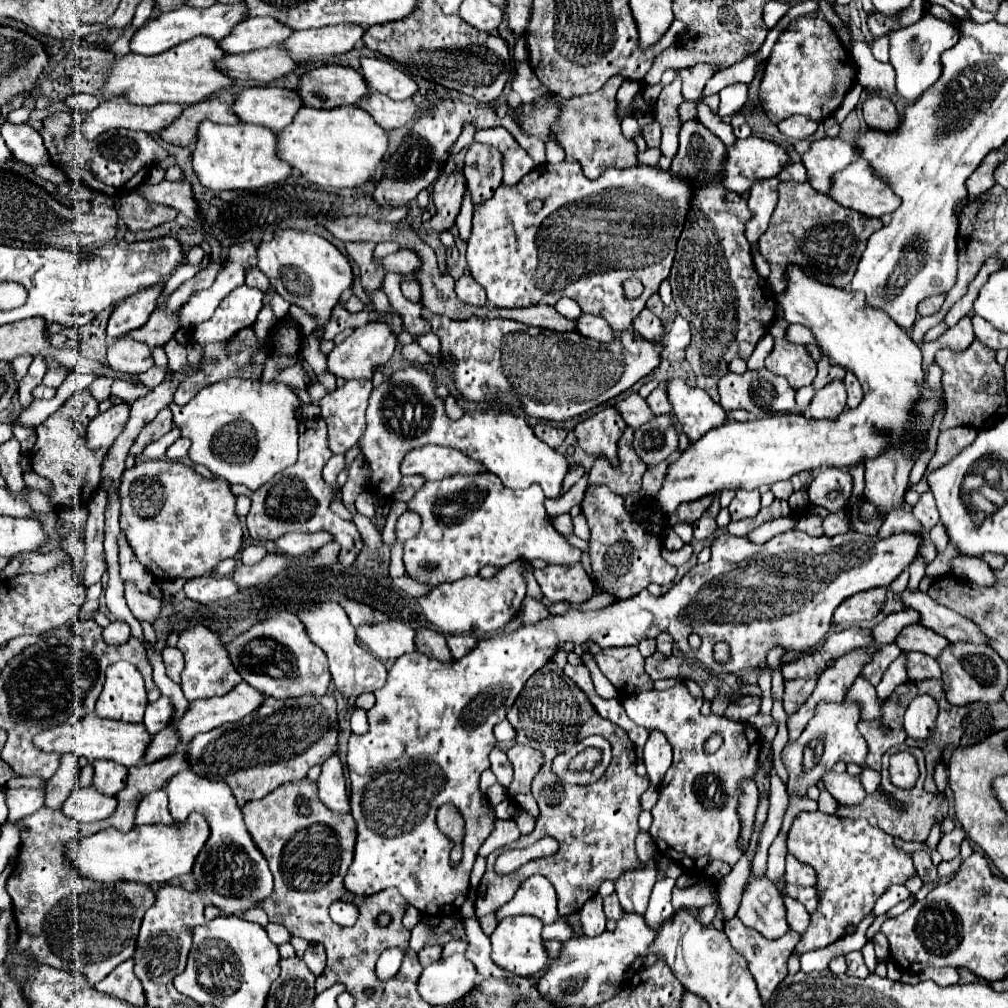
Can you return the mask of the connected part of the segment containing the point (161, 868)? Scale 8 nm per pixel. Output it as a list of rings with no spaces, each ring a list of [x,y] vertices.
[[[192,813],[186,823],[166,825],[136,825],[128,833],[118,829],[106,829],[96,835],[84,837],[80,841],[68,841],[64,851],[66,865],[78,873],[78,877],[86,877],[98,883],[114,883],[116,881],[140,881],[144,885],[150,883],[168,883],[180,875],[192,871],[194,859],[204,847],[210,835],[208,823],[200,813]]]

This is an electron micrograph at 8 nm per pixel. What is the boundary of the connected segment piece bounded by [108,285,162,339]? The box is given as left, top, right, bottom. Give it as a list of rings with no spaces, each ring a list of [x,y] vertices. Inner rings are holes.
[[[162,285],[144,289],[142,293],[136,293],[134,297],[126,297],[126,301],[120,301],[110,319],[108,319],[108,337],[118,339],[124,333],[142,327],[150,313],[156,309],[156,299],[162,291]]]

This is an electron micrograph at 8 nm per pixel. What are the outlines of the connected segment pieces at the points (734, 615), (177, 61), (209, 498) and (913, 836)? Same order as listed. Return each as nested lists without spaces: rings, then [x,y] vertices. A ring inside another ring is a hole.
[[[786,531],[766,541],[764,545],[754,545],[746,541],[746,537],[732,537],[730,533],[724,533],[714,539],[710,547],[710,561],[706,565],[692,567],[668,593],[660,597],[654,597],[644,589],[630,599],[616,601],[598,611],[574,609],[558,617],[548,617],[540,623],[524,625],[514,633],[494,633],[484,637],[466,657],[452,663],[430,659],[418,651],[398,657],[388,671],[386,685],[374,691],[376,703],[368,711],[370,731],[366,735],[352,735],[348,741],[348,777],[352,799],[350,813],[358,825],[358,839],[354,849],[354,861],[348,869],[348,875],[344,877],[344,885],[356,895],[372,895],[386,887],[396,887],[408,903],[412,903],[422,915],[428,917],[450,917],[458,913],[469,893],[470,873],[478,855],[478,843],[484,843],[496,821],[496,817],[490,817],[490,809],[484,807],[478,789],[480,773],[490,767],[488,755],[496,745],[492,727],[506,719],[506,709],[516,701],[524,683],[530,679],[532,673],[548,663],[560,643],[572,641],[582,645],[592,639],[602,649],[606,649],[638,645],[646,637],[656,637],[658,633],[668,631],[686,657],[700,661],[716,675],[736,673],[742,669],[754,671],[766,663],[766,655],[776,647],[782,647],[786,653],[804,653],[808,649],[814,649],[828,633],[834,609],[854,593],[872,587],[888,587],[916,559],[920,543],[922,537],[910,533],[878,539],[856,531],[848,531],[846,535],[836,537],[812,537],[802,531]],[[750,597],[764,599],[752,601],[750,611]],[[690,633],[698,633],[702,637],[702,647],[698,651],[692,651],[688,647]],[[738,633],[742,635],[740,657],[736,655],[736,639],[728,639],[736,637]],[[718,641],[728,641],[734,649],[734,659],[730,659],[726,665],[718,665],[712,659],[712,647]],[[442,803],[456,805],[466,821],[464,855],[458,865],[450,863],[452,841],[448,841],[446,835],[438,833],[436,827],[436,809]]]
[[[194,37],[182,45],[176,45],[174,49],[168,49],[166,53],[160,53],[158,57],[142,57],[138,53],[128,53],[110,65],[102,97],[110,99],[114,95],[126,95],[128,101],[136,105],[156,105],[168,101],[180,105],[198,103],[234,85],[230,77],[218,73],[216,63],[224,55],[226,53],[222,53],[222,47],[212,37]]]
[[[140,461],[132,469],[126,469],[122,473],[118,493],[120,493],[120,527],[126,533],[126,539],[128,539],[130,547],[132,547],[136,559],[154,575],[154,579],[174,581],[174,579],[192,579],[192,577],[202,577],[202,575],[214,575],[216,565],[220,561],[224,561],[226,557],[234,557],[242,547],[242,535],[244,535],[242,533],[242,523],[240,523],[240,519],[238,519],[238,515],[234,511],[234,495],[230,491],[230,485],[224,479],[216,479],[214,483],[206,481],[192,467],[188,467],[184,463],[178,463],[178,461]]]
[[[894,745],[890,751],[888,751],[888,755],[884,755],[884,759],[882,759],[882,789],[884,791],[888,791],[888,793],[892,793],[894,797],[898,797],[898,801],[902,801],[904,803],[904,811],[896,811],[896,809],[892,809],[890,807],[890,803],[884,799],[884,797],[880,797],[880,793],[876,791],[876,793],[872,793],[872,795],[868,795],[860,805],[852,805],[852,807],[838,807],[838,811],[836,811],[836,815],[838,817],[848,817],[848,819],[866,819],[870,825],[874,825],[874,827],[880,827],[882,831],[886,831],[888,835],[892,835],[892,837],[900,837],[900,839],[904,839],[904,841],[920,841],[920,843],[924,843],[926,841],[926,837],[928,837],[928,833],[930,833],[930,829],[934,827],[934,825],[942,825],[942,821],[944,821],[944,817],[948,815],[948,801],[946,797],[940,797],[940,795],[934,795],[934,793],[926,793],[924,791],[924,779],[926,779],[926,767],[924,767],[924,753],[922,753],[922,749],[920,747],[910,747],[910,745]],[[900,751],[908,751],[908,753],[912,753],[914,757],[916,757],[916,761],[918,761],[918,767],[920,767],[920,777],[918,777],[918,781],[916,781],[916,785],[912,787],[912,789],[900,789],[900,787],[896,787],[892,781],[890,781],[890,773],[888,773],[888,763],[890,763],[890,755],[894,755],[894,753],[900,753]]]

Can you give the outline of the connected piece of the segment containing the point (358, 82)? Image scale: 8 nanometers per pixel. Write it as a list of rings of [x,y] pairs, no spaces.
[[[328,65],[306,73],[296,87],[306,107],[336,109],[342,105],[356,105],[370,95],[370,87],[362,73],[352,67]]]

